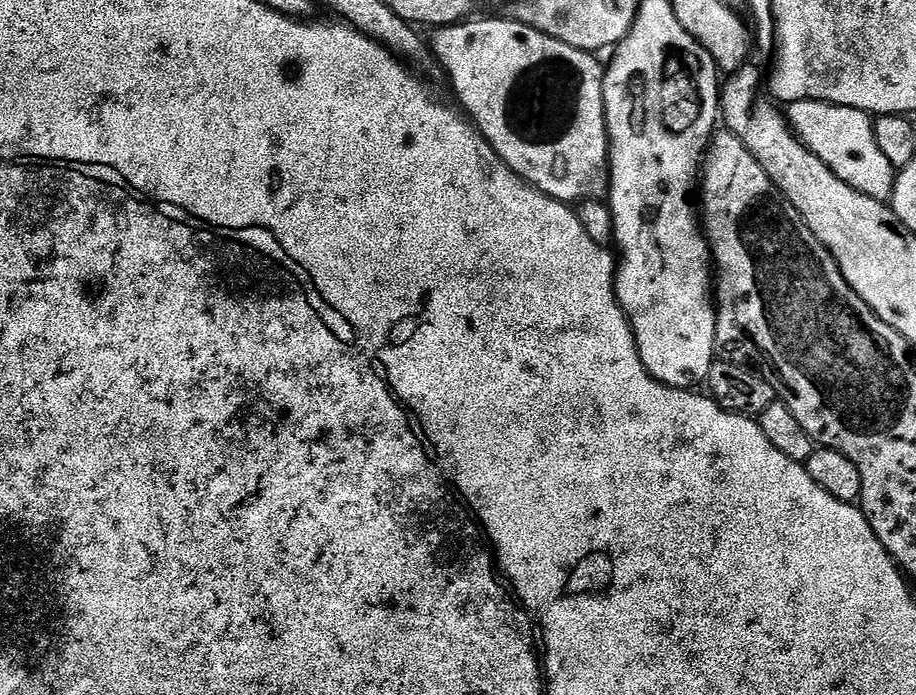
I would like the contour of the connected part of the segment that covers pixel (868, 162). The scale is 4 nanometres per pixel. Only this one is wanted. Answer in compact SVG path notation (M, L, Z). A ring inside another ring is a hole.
M825 100L794 102L786 112L792 131L842 182L854 190L881 202L891 201L897 169L882 154L874 138L874 120L869 113L857 108L827 104Z

